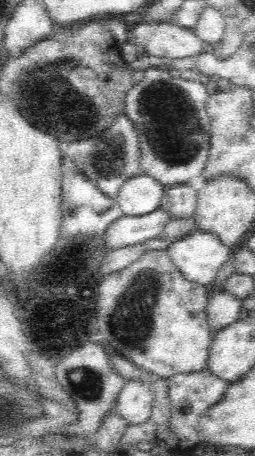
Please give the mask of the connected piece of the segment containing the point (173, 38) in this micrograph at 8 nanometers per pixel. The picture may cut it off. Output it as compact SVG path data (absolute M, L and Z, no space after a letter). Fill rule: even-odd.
M144 17L130 28L130 38L142 51L154 57L195 57L204 53L202 40L174 23L153 22ZM146 19L146 21L144 21Z

